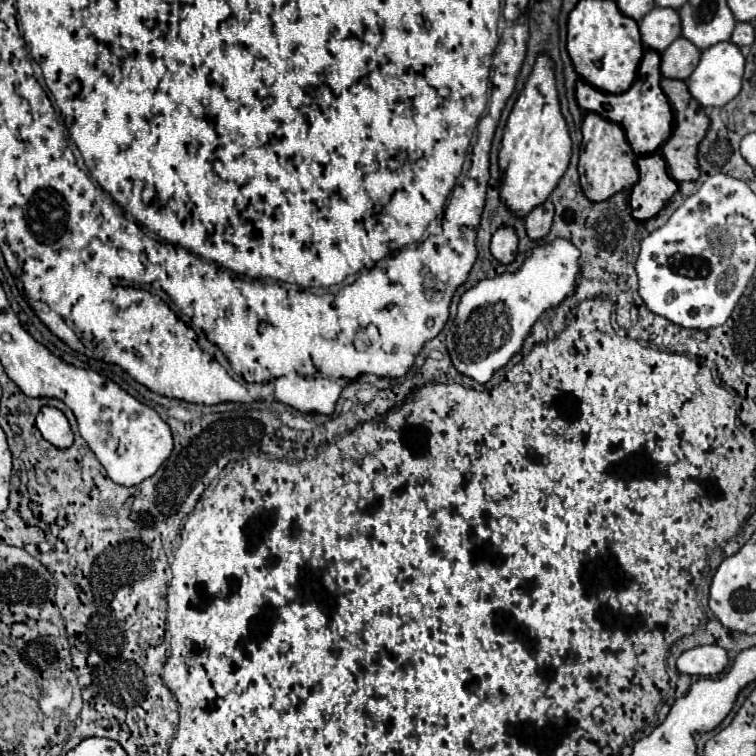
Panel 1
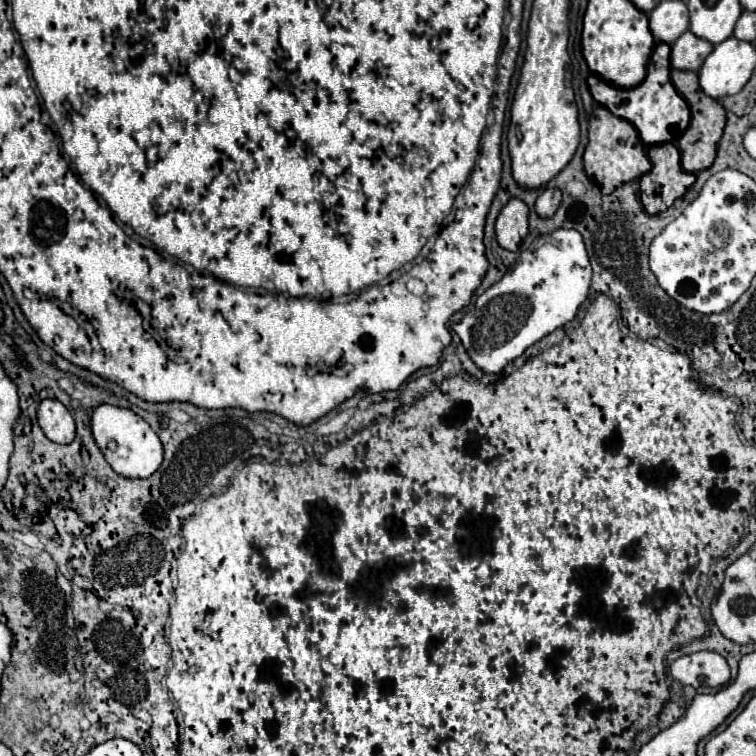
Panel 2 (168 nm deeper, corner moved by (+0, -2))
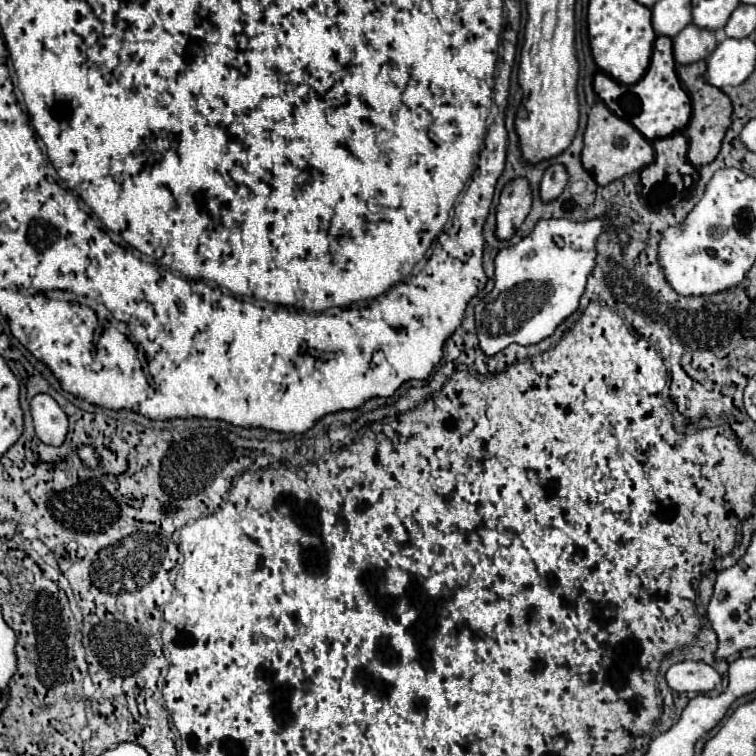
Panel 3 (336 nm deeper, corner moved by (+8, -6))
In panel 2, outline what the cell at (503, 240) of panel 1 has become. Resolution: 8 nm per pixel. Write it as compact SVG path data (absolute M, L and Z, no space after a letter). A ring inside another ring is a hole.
M510 200L496 218L496 240L502 248L518 252L522 238L528 234L528 208L520 200Z

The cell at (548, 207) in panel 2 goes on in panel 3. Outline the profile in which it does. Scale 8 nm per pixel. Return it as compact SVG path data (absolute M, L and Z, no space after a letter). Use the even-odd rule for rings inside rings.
M552 164L546 168L544 172L544 178L542 178L542 184L540 184L540 196L544 202L550 202L554 200L556 196L562 194L564 186L568 182L568 172L566 172L566 166L564 164Z

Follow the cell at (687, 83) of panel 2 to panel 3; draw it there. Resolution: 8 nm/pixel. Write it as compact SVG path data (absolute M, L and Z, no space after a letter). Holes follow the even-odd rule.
M704 60L688 64L688 66L678 66L678 76L692 98L692 116L690 116L688 126L684 128L684 134L686 134L688 144L690 144L688 160L694 166L710 164L718 156L722 138L724 138L728 126L732 124L732 112L734 112L730 98L722 90L716 90L716 86L708 86L708 82L704 82L704 74L706 74Z

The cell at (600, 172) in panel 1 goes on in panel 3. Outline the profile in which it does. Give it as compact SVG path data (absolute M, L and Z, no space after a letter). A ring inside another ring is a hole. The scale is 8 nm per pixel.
M596 102L588 114L588 126L584 132L584 150L582 150L582 164L594 176L600 186L610 184L616 178L626 174L638 172L654 160L652 142L646 140L630 122L618 118L608 110L604 102Z

